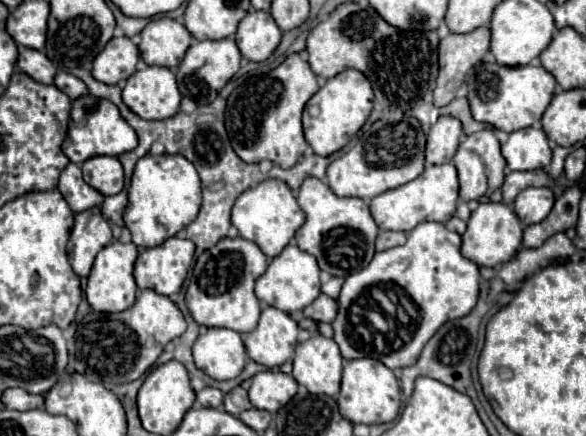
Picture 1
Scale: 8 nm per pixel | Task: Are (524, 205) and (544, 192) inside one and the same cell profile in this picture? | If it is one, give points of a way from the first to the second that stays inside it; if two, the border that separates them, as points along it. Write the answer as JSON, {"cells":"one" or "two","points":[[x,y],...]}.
{"cells":"one","points":[[529,200]]}

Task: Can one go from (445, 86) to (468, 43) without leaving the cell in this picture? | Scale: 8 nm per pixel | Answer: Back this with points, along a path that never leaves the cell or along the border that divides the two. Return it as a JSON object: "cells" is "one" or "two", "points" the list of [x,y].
{"cells":"one","points":[[452,64]]}

